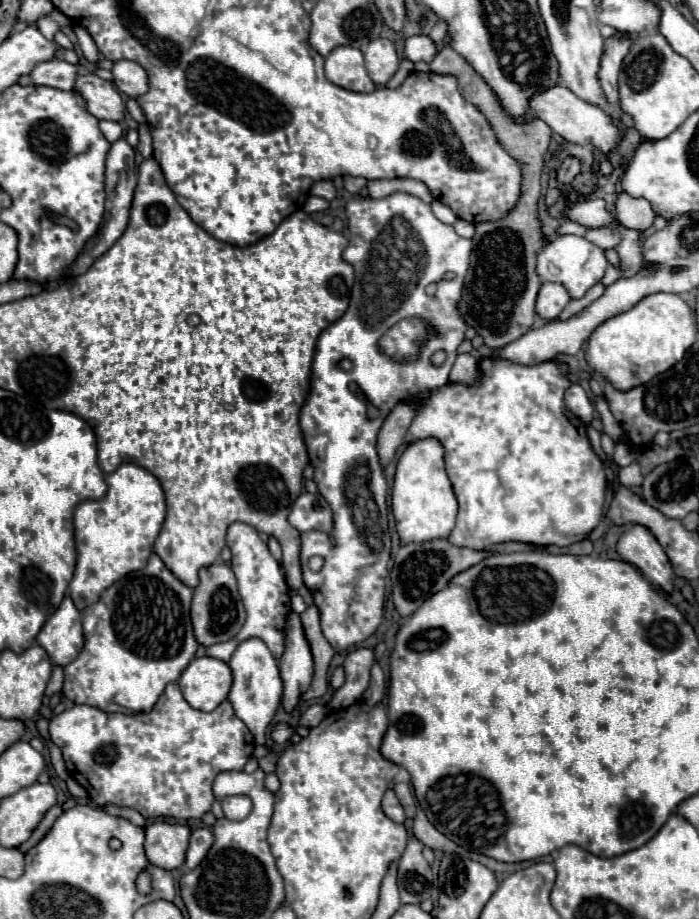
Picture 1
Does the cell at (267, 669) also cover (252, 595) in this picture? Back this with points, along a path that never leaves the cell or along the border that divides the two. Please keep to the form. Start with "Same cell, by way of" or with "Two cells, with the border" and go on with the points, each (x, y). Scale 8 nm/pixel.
Two cells, with the border (228, 663), (237, 646), (243, 640), (248, 640), (249, 638), (261, 638), (269, 647), (271, 654), (278, 659)

